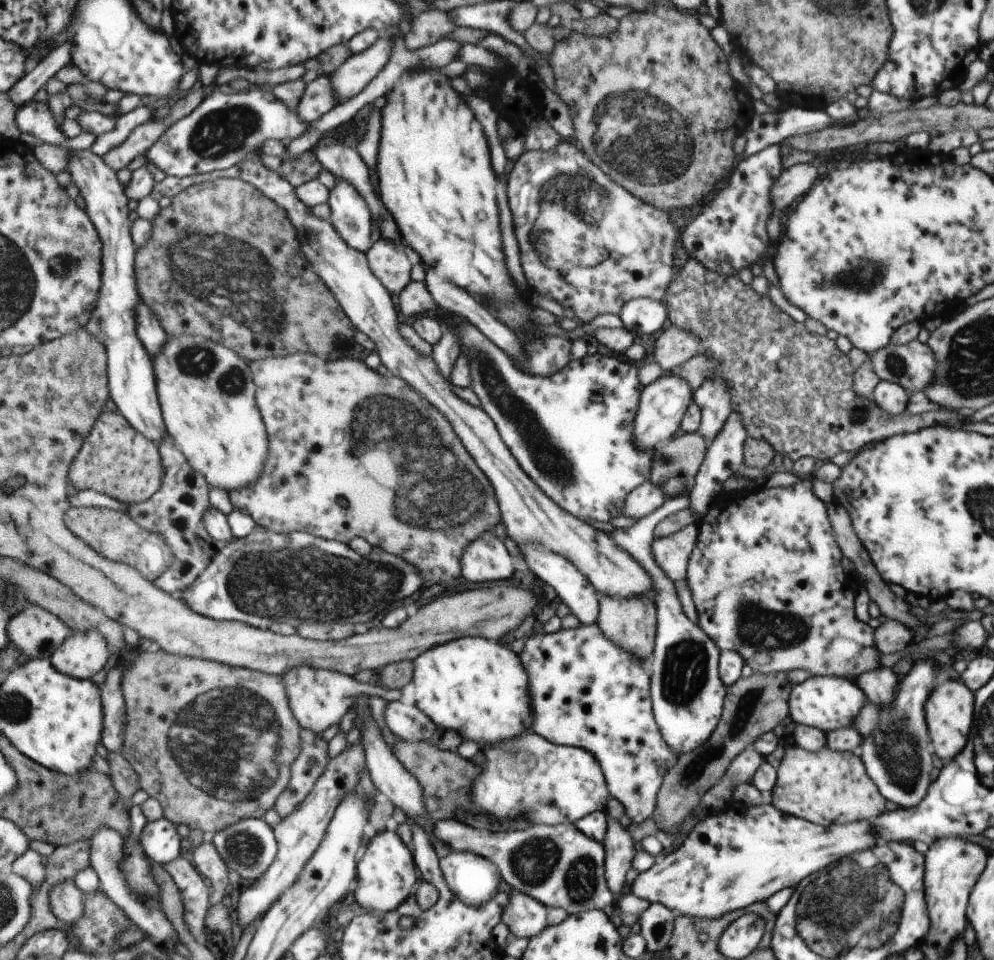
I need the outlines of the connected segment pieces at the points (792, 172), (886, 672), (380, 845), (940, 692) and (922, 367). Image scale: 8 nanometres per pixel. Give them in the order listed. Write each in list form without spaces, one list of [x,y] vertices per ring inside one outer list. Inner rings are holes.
[[[811,162],[797,163],[783,170],[773,184],[773,192],[770,193],[774,212],[785,212],[787,206],[798,196],[805,194],[818,177],[815,165]]]
[[[880,667],[860,673],[853,680],[861,688],[866,701],[887,710],[894,699],[893,692],[898,683],[890,668]]]
[[[386,829],[378,833],[370,833],[365,852],[358,862],[357,883],[352,895],[357,903],[374,913],[388,913],[402,905],[407,899],[409,888],[417,876],[413,874],[413,862],[407,848],[401,844],[395,832]]]
[[[949,679],[943,686],[935,687],[930,699],[926,702],[926,727],[930,742],[934,746],[935,755],[938,756],[941,763],[951,761],[962,753],[962,749],[969,741],[969,733],[974,721],[973,703],[973,692],[959,679]]]
[[[917,339],[899,346],[889,344],[867,357],[879,381],[895,382],[909,393],[929,389],[938,366],[934,352]]]

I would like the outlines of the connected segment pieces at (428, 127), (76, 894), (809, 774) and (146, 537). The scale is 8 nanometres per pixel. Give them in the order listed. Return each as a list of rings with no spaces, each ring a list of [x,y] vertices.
[[[409,70],[401,74],[384,98],[385,105],[380,108],[376,188],[382,206],[397,228],[400,242],[415,254],[418,262],[429,266],[445,282],[449,280],[451,284],[465,288],[467,294],[473,294],[499,322],[503,322],[503,326],[526,331],[531,326],[531,308],[519,300],[503,264],[495,176],[491,172],[489,148],[479,122],[475,122],[455,92],[449,90],[445,76],[437,70]]]
[[[75,880],[53,886],[50,897],[53,912],[64,924],[73,926],[85,916],[84,892]]]
[[[787,746],[776,771],[771,790],[773,807],[783,813],[806,819],[818,826],[870,822],[883,811],[883,796],[877,784],[869,778],[865,764],[857,754],[826,748],[805,751],[801,747]]]
[[[71,507],[65,516],[66,525],[89,546],[114,562],[134,567],[150,582],[157,581],[176,562],[171,546],[158,533],[141,527],[125,511],[108,510],[105,507]]]

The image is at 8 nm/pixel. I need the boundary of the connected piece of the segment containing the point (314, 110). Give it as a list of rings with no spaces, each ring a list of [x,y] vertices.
[[[318,74],[315,79],[306,84],[296,110],[303,119],[313,123],[330,113],[339,104],[340,100],[335,94],[330,76]]]

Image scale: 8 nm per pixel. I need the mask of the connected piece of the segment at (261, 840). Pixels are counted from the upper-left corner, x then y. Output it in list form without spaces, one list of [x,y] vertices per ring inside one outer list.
[[[257,818],[244,819],[226,830],[215,832],[213,844],[228,864],[228,868],[241,876],[243,887],[263,877],[278,852],[274,826],[269,826],[265,820]]]

